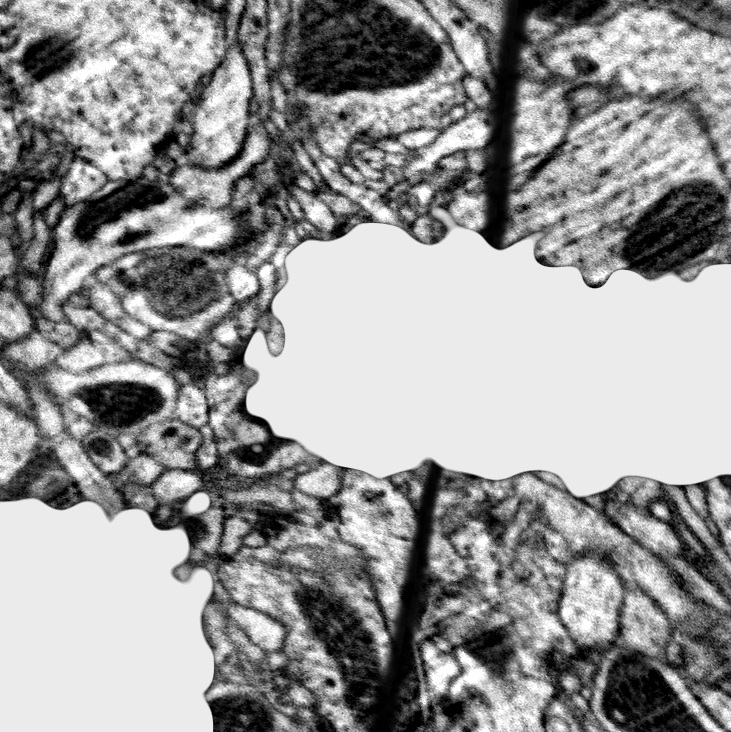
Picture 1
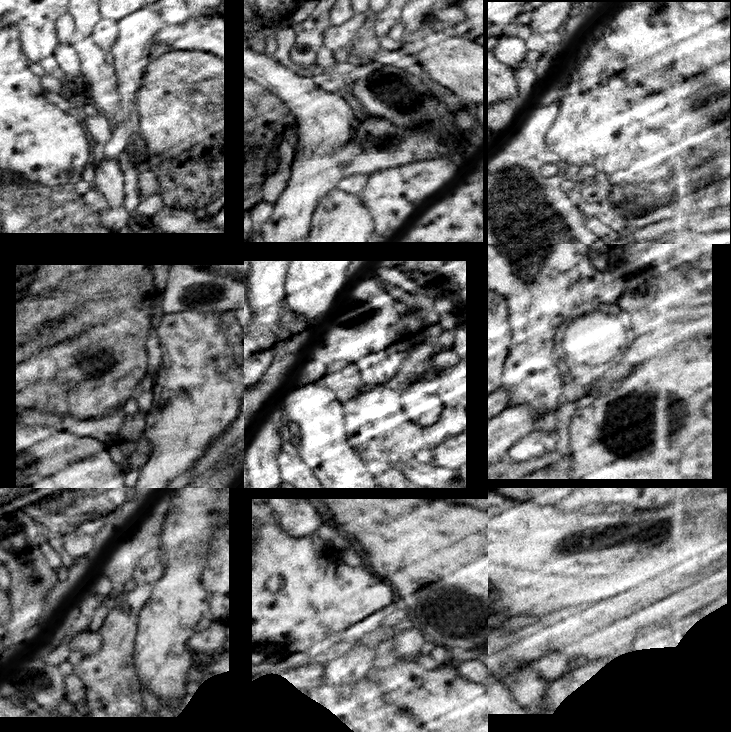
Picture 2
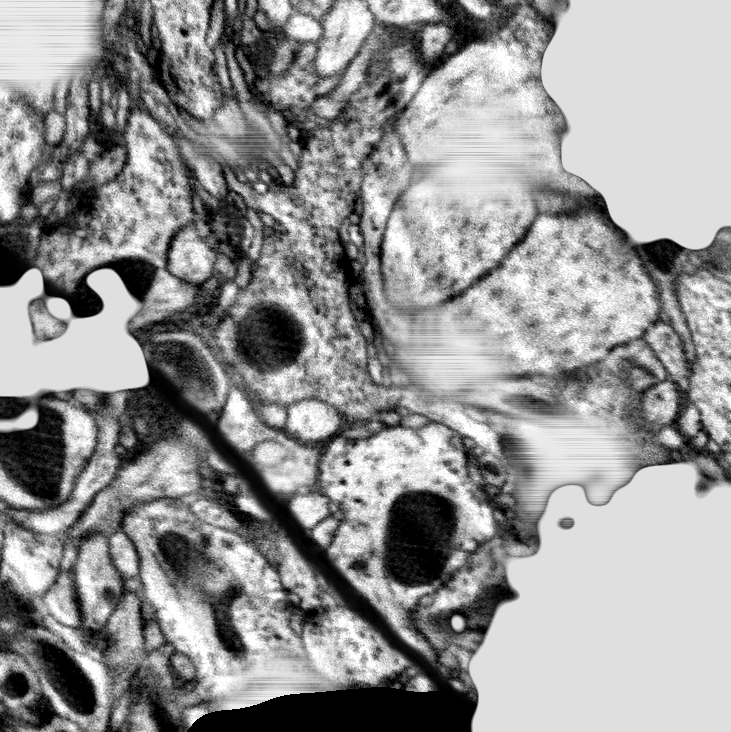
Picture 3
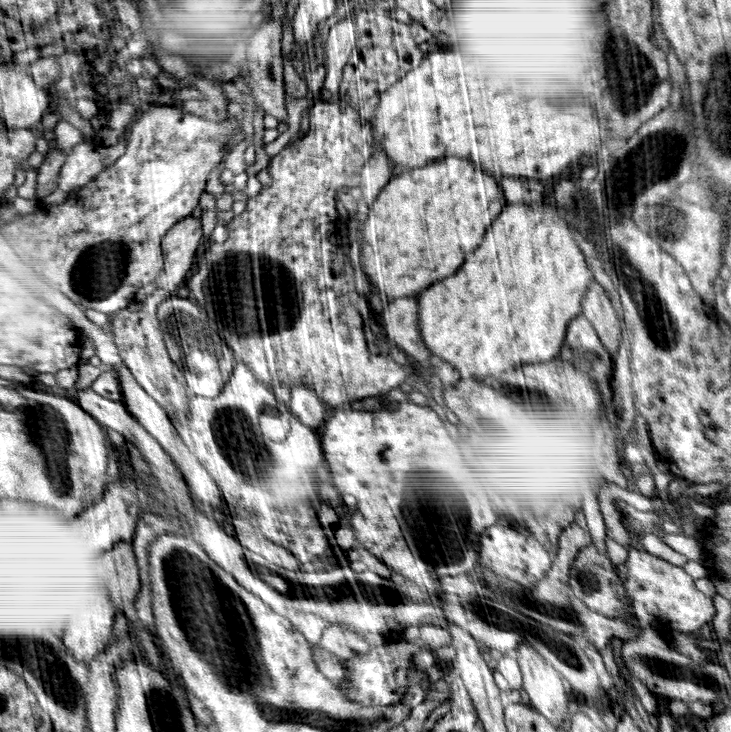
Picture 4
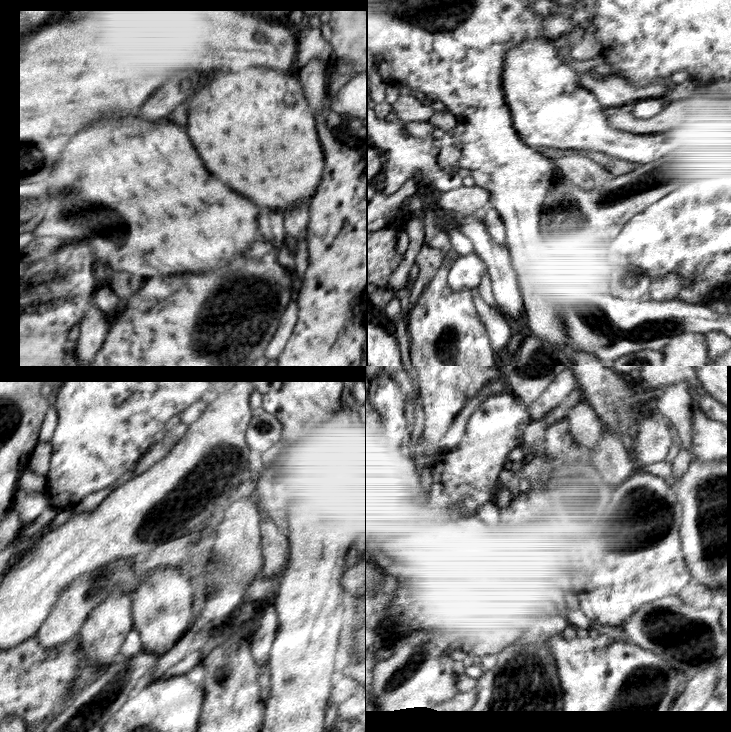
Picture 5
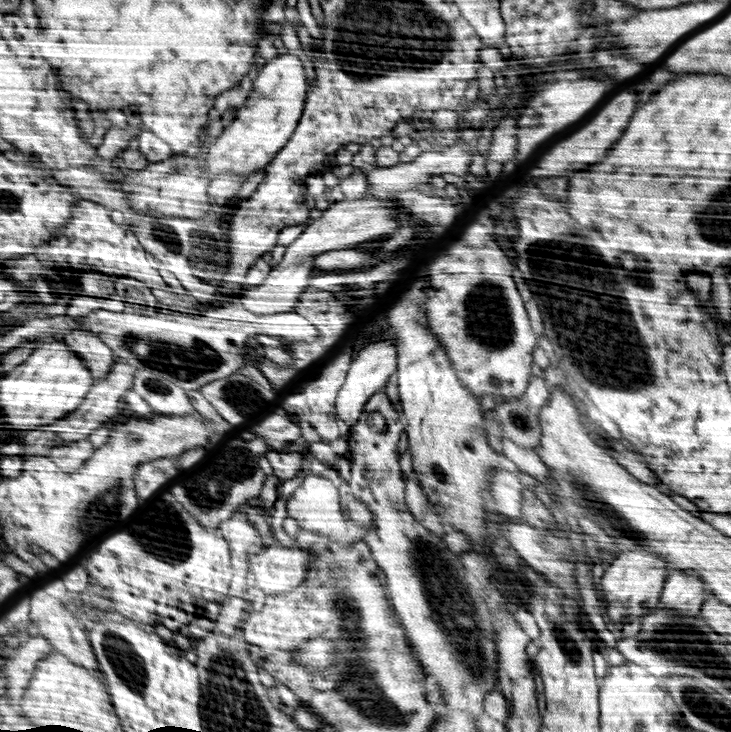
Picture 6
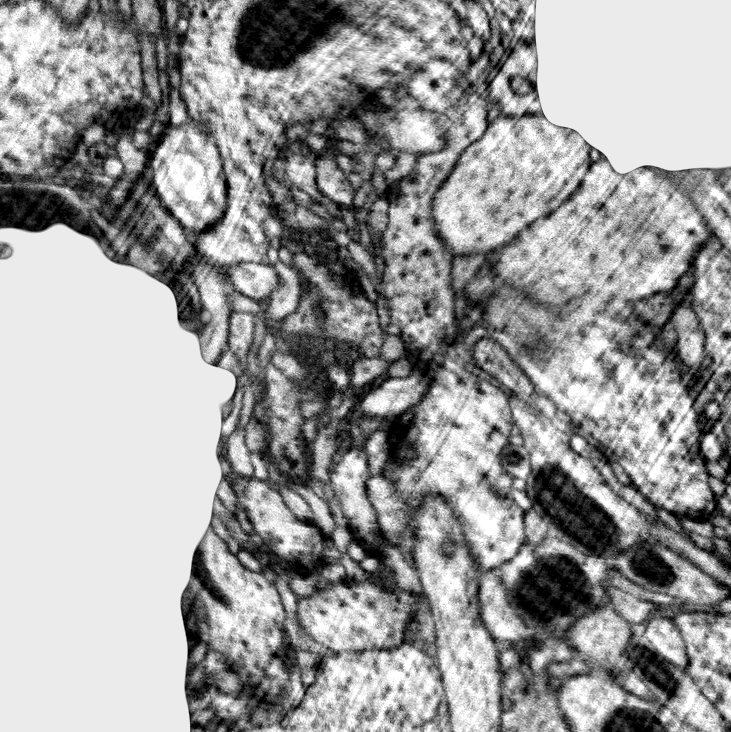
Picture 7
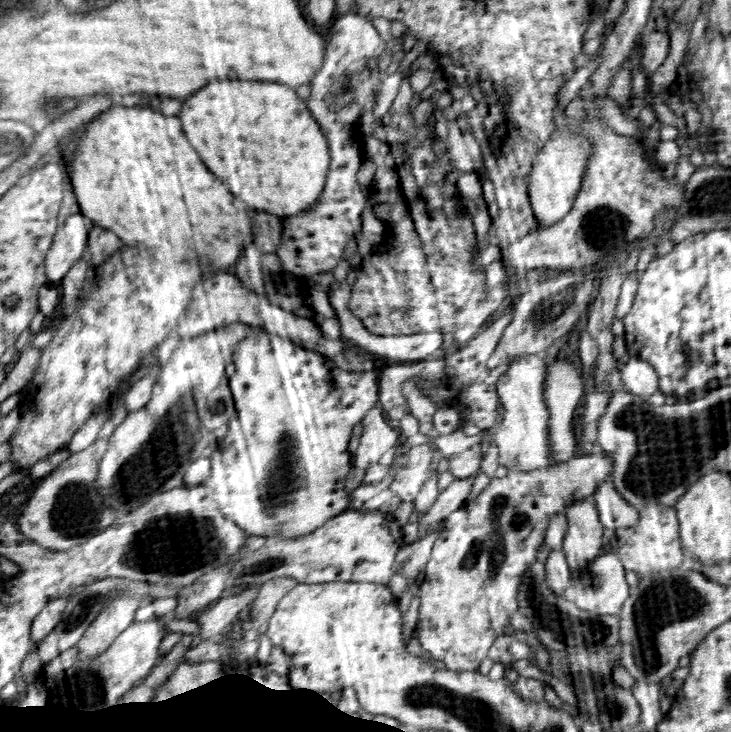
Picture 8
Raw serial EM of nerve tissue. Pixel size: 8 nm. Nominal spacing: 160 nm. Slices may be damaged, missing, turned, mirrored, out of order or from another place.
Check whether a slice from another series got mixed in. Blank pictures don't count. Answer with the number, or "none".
2

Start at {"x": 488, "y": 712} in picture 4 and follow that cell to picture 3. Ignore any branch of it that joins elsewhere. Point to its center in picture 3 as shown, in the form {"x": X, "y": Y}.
{"x": 411, "y": 523}

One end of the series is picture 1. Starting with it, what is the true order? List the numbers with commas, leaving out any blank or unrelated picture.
1, 6, 5, 7, 8, 3, 4

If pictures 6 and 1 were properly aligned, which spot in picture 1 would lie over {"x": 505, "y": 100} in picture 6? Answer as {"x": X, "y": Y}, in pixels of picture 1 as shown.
{"x": 473, "y": 114}

